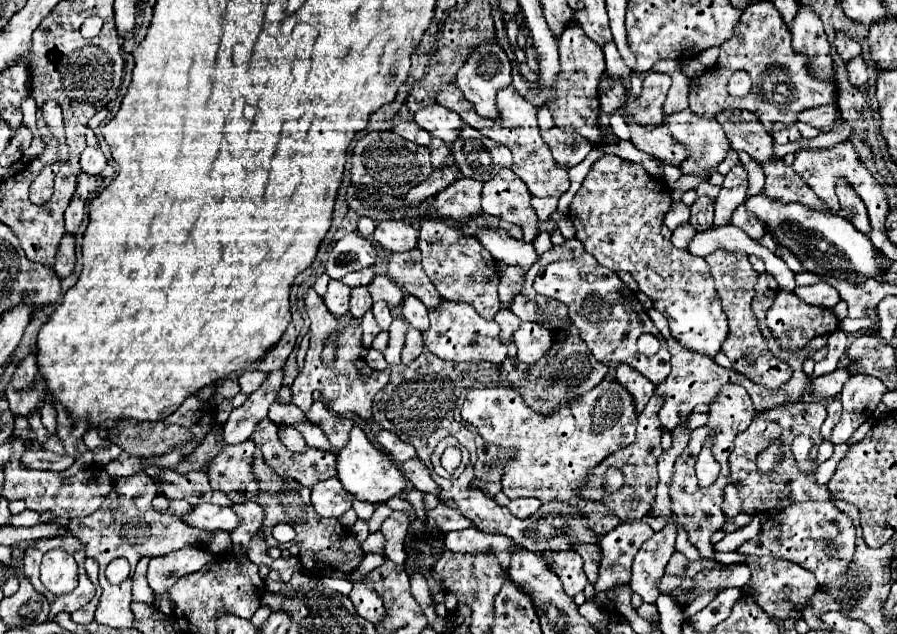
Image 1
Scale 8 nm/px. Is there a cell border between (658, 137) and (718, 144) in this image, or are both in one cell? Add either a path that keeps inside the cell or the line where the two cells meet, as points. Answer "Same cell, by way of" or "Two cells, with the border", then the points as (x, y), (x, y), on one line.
Two cells, with the border (662, 125), (669, 129), (670, 135), (674, 136), (674, 141), (680, 142), (690, 152), (690, 156), (681, 164), (681, 167), (662, 163)

